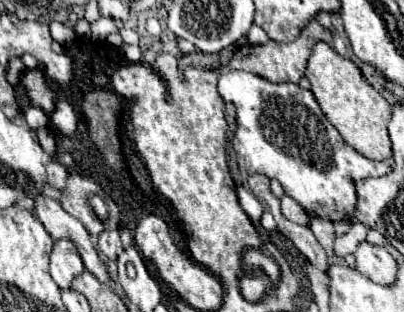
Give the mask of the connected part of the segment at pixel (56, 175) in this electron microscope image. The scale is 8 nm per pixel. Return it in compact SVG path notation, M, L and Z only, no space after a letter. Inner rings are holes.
M50 160L50 164L48 164L46 170L48 170L48 184L54 186L54 188L58 188L58 190L64 190L66 188L66 178L68 178L66 166L62 166L56 160Z

